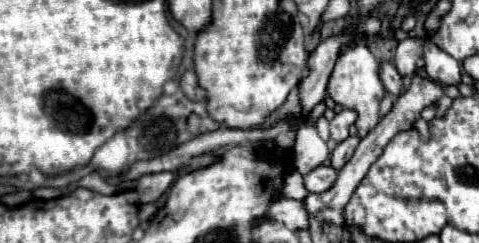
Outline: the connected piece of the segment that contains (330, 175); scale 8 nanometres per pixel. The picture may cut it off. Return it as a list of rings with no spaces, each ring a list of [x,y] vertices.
[[[317,166],[315,170],[311,170],[303,180],[305,180],[305,188],[309,192],[325,192],[333,186],[337,178],[337,170],[331,166]]]

